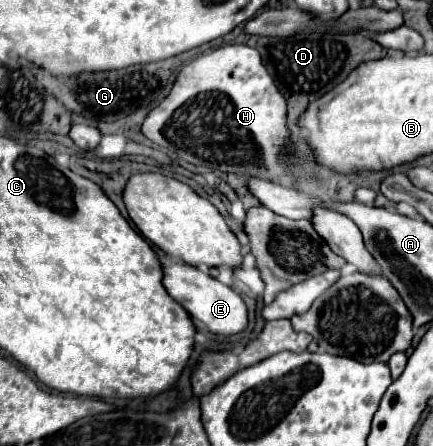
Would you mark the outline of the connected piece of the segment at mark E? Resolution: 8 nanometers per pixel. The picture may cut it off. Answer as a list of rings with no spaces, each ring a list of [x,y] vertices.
[[[179,262],[167,264],[163,266],[163,286],[173,296],[173,300],[177,300],[191,314],[191,318],[203,324],[209,332],[219,334],[219,336],[231,336],[245,330],[247,306],[241,300],[241,296],[233,292],[229,286],[205,274],[203,270],[189,264],[179,264]]]

